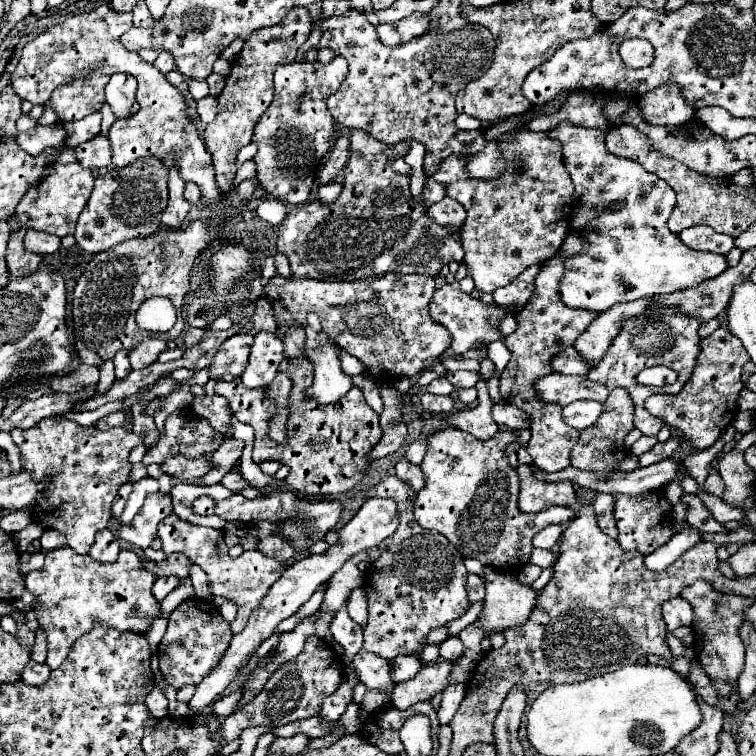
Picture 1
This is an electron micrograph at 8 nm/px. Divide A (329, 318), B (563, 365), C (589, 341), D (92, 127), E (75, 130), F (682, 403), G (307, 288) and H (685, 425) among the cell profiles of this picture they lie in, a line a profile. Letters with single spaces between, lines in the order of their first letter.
A G
B
C
D E
F H

